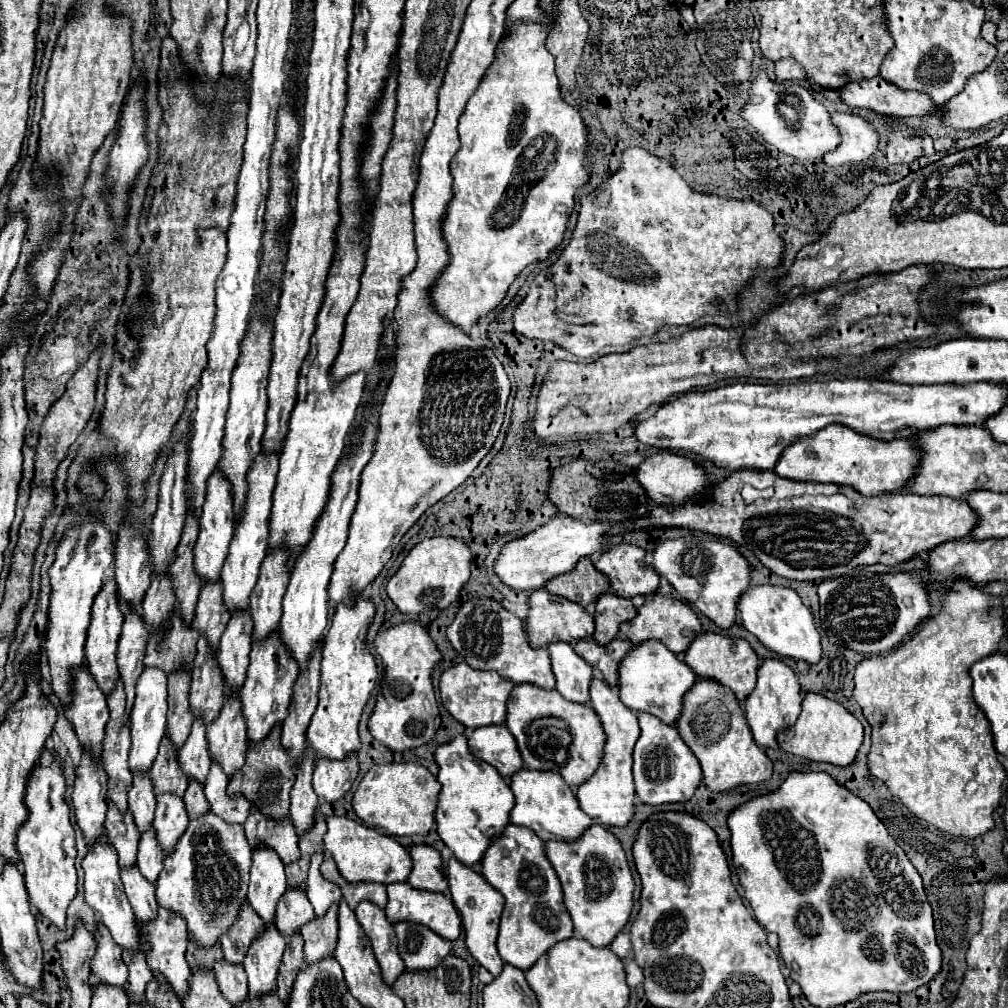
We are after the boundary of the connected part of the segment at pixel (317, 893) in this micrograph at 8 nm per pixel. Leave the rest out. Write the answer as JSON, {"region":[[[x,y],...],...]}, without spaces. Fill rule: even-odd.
{"region":[[[317,850],[311,856],[311,866],[309,866],[309,876],[307,876],[307,896],[315,908],[317,916],[323,916],[325,910],[341,900],[341,890],[337,884],[325,880],[319,872],[319,866],[325,858],[325,850]]]}

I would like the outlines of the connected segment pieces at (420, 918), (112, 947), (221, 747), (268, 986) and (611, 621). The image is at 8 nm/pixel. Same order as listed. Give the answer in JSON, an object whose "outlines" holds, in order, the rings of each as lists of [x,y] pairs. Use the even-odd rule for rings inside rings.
{"outlines":[[[[407,882],[389,884],[387,894],[389,894],[389,902],[385,906],[385,912],[387,912],[389,922],[393,922],[393,924],[401,922],[401,920],[419,922],[419,924],[425,924],[427,928],[431,928],[433,932],[437,932],[437,934],[441,934],[443,938],[449,938],[449,940],[455,940],[461,934],[461,918],[459,918],[459,912],[453,906],[449,896],[445,896],[441,892],[417,890],[413,886],[409,886]]],[[[101,922],[97,924],[99,928],[99,942],[97,942],[97,952],[91,960],[91,970],[95,974],[95,978],[99,978],[101,982],[109,984],[109,986],[125,986],[125,978],[127,978],[127,966],[121,960],[121,946],[117,946],[109,934],[109,930],[105,930],[105,926],[101,926]]],[[[239,694],[225,700],[221,714],[213,726],[207,726],[207,740],[211,758],[219,762],[227,776],[245,764],[247,750],[247,734],[245,734],[245,718],[241,718],[241,700]]],[[[275,920],[269,922],[265,934],[253,942],[245,956],[245,972],[249,976],[249,998],[257,998],[275,990],[277,970],[285,952],[287,940],[279,934]]],[[[611,592],[603,594],[595,606],[593,640],[597,640],[599,644],[609,644],[617,636],[619,626],[623,622],[633,620],[635,614],[637,614],[637,608],[633,606],[631,600],[619,598],[617,594],[611,594]]]]}

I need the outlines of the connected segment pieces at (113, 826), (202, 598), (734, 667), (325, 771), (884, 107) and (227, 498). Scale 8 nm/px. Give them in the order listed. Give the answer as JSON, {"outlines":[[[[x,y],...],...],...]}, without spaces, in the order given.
{"outlines":[[[[107,800],[107,818],[105,818],[105,830],[109,836],[109,842],[113,844],[113,848],[119,854],[119,866],[121,868],[129,868],[135,866],[137,860],[137,842],[139,842],[139,834],[137,834],[137,826],[133,826],[133,816],[129,814],[129,810],[125,814],[121,814],[117,810],[117,806],[113,806],[113,802]]],[[[221,580],[209,582],[209,586],[201,588],[195,618],[193,618],[193,628],[205,634],[209,644],[217,648],[227,622],[229,622],[229,610],[221,606]]],[[[713,632],[699,634],[691,642],[689,650],[685,652],[685,664],[699,678],[717,680],[719,684],[731,688],[739,702],[743,702],[753,692],[755,682],[757,682],[759,660],[757,660],[757,654],[753,652],[753,648],[749,646],[749,642],[745,642],[745,640],[737,640],[737,638],[729,638],[729,636],[721,636],[721,634],[713,634]]],[[[349,754],[341,762],[329,762],[329,758],[319,758],[313,774],[313,790],[325,802],[339,800],[355,782],[359,772],[357,754]]],[[[881,76],[871,80],[849,82],[839,90],[839,94],[841,102],[851,108],[871,110],[885,116],[907,118],[907,116],[937,114],[937,108],[929,102],[925,94],[913,90],[901,90],[891,82],[883,80]]],[[[217,468],[213,478],[209,478],[209,486],[205,492],[205,504],[201,512],[201,532],[195,544],[195,570],[203,582],[217,580],[221,574],[221,566],[227,558],[229,542],[235,530],[235,512],[233,512],[233,484],[225,478],[225,474]]]]}

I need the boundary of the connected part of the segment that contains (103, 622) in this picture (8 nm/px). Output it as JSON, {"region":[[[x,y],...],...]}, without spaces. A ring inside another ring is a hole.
{"region":[[[107,578],[103,582],[101,592],[95,596],[93,612],[91,612],[91,626],[87,630],[87,642],[85,642],[85,658],[91,674],[97,680],[97,686],[109,694],[109,690],[115,688],[117,682],[117,642],[123,626],[123,610],[121,604],[117,602],[117,582],[113,578]]]}

